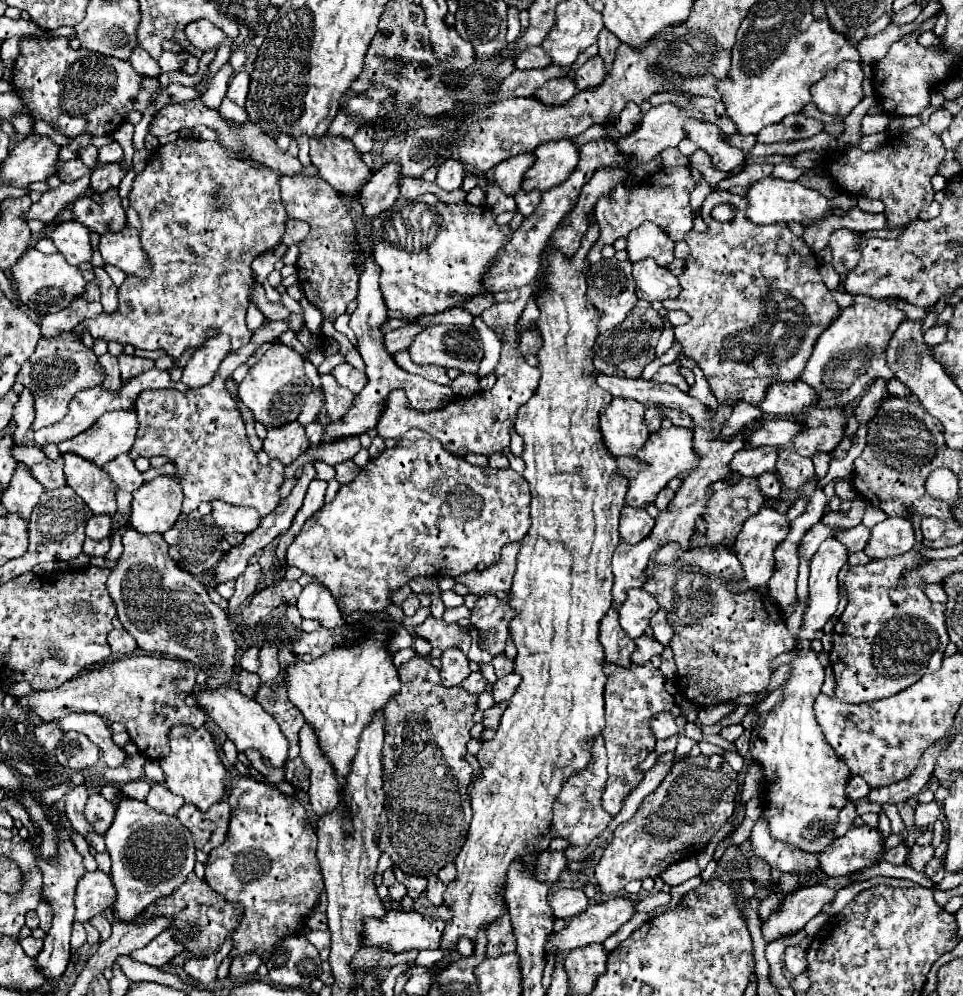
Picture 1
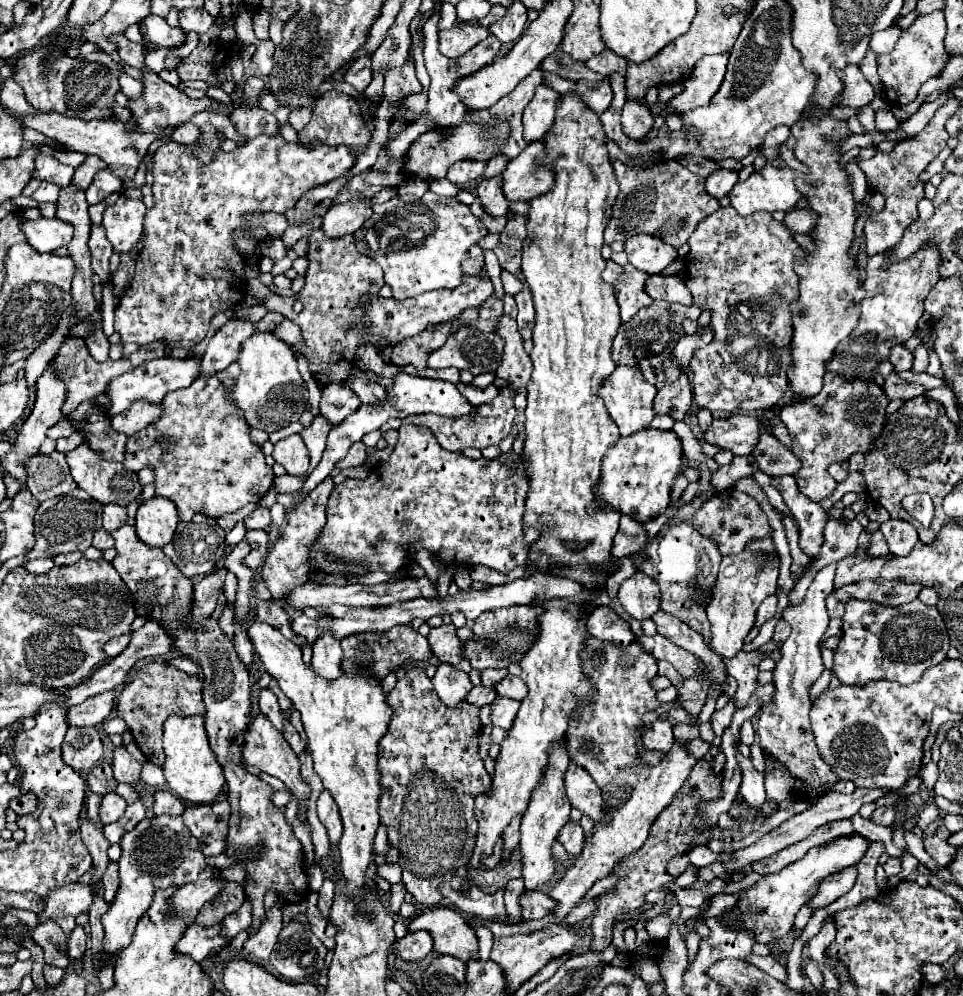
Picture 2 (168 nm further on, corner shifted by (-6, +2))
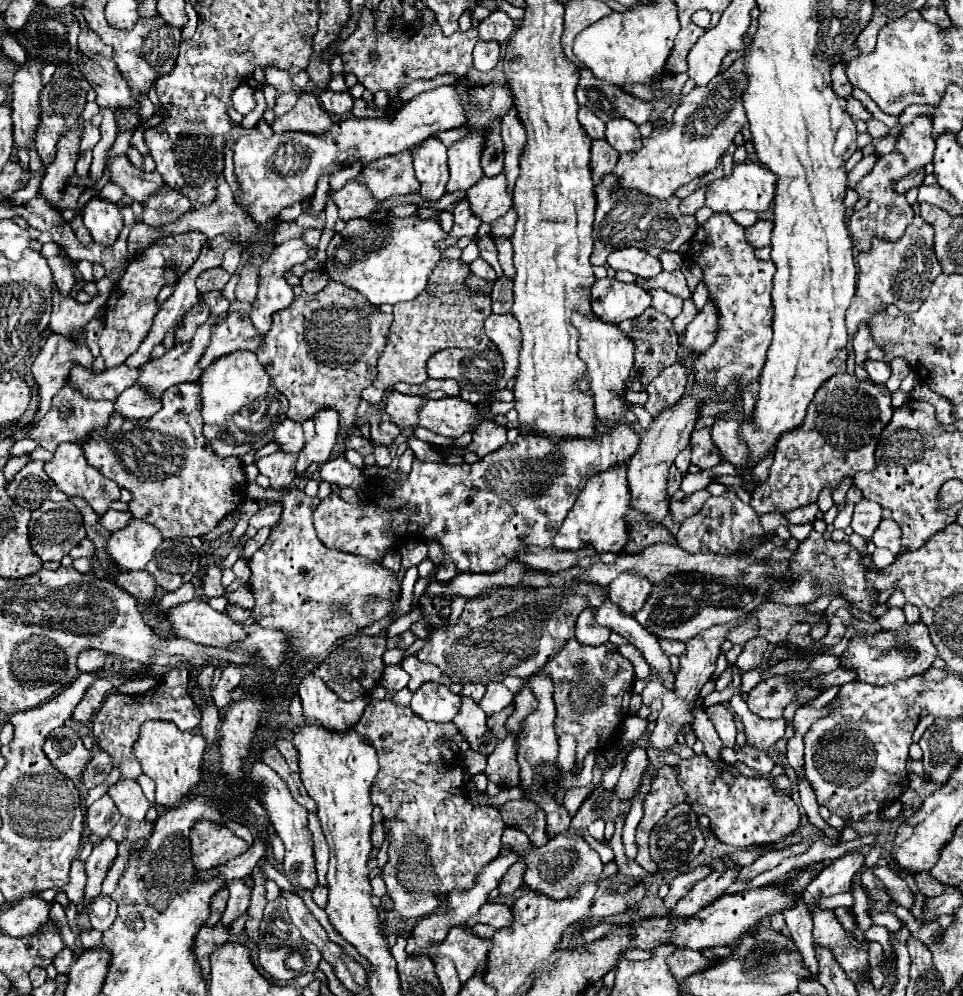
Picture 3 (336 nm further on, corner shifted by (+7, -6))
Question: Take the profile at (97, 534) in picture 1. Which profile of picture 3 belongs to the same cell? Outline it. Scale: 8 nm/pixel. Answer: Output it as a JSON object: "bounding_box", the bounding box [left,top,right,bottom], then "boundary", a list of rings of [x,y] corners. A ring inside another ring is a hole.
{"bounding_box":[101,510,131,532],"boundary":[[[107,510],[101,516],[101,524],[109,530],[109,532],[117,532],[123,530],[125,526],[129,526],[131,522],[131,512],[117,512],[117,510]]]}

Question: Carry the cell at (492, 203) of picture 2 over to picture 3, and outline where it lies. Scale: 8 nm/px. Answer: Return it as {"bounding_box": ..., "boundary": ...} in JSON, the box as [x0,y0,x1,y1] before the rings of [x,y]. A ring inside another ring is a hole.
{"bounding_box":[435,200,481,250],"boundary":[[[461,200],[457,202],[455,210],[453,210],[453,216],[455,216],[455,224],[453,224],[453,230],[449,232],[449,236],[445,240],[441,240],[439,244],[435,244],[437,248],[441,250],[447,250],[451,246],[455,246],[459,242],[459,238],[467,236],[467,238],[473,238],[477,228],[481,226],[481,220],[475,220],[471,216],[471,208],[467,208],[467,200]]]}

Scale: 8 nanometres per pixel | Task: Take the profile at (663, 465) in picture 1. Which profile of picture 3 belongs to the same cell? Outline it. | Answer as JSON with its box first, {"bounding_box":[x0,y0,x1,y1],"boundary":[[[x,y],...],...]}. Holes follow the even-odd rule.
{"bounding_box":[553,464,629,552],"boundary":[[[625,464],[617,468],[609,468],[607,472],[595,474],[583,492],[579,492],[579,498],[575,506],[571,508],[569,516],[563,520],[561,528],[557,530],[557,536],[553,538],[555,550],[579,550],[585,546],[591,546],[595,552],[621,552],[627,536],[627,524],[623,524],[623,516],[629,510],[629,492],[627,492],[627,476],[625,476]]]}

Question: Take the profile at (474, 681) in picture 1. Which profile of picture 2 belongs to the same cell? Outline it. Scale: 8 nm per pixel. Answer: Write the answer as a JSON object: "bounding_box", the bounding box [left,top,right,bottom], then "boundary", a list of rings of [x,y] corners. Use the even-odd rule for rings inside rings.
{"bounding_box":[466,686,496,706],"boundary":[[[474,686],[466,698],[468,698],[468,702],[472,702],[476,706],[484,706],[484,704],[490,704],[496,700],[496,690],[486,688],[486,686]]]}

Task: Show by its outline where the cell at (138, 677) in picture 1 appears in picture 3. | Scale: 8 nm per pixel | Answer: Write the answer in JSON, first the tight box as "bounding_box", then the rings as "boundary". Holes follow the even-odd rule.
{"bounding_box":[89,668,201,780],"boundary":[[[173,668],[169,674],[163,676],[163,680],[157,686],[153,686],[145,694],[135,694],[135,696],[109,694],[105,698],[101,708],[91,718],[89,726],[91,726],[97,748],[109,752],[109,756],[113,758],[113,766],[121,770],[121,778],[135,780],[141,774],[139,760],[135,760],[135,756],[133,756],[133,744],[139,736],[139,728],[143,722],[167,720],[167,722],[175,722],[177,728],[181,728],[181,730],[191,730],[195,726],[199,726],[201,714],[191,698],[189,688],[191,688],[189,670],[187,668]]]}

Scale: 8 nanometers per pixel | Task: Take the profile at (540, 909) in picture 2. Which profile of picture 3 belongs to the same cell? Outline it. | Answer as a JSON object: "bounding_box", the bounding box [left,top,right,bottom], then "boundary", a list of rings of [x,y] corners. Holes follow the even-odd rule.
{"bounding_box":[465,904,511,928],"boundary":[[[483,904],[483,908],[479,908],[479,912],[465,926],[471,928],[475,924],[503,928],[503,926],[511,924],[511,908],[507,904]]]}

